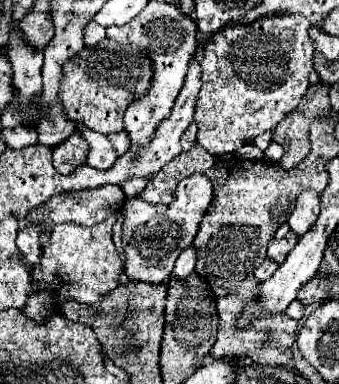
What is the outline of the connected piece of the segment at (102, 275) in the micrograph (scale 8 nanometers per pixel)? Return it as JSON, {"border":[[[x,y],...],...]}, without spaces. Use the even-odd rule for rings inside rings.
{"border":[[[110,217],[94,227],[80,227],[76,223],[60,223],[52,227],[50,243],[44,247],[40,265],[32,269],[32,283],[34,283],[34,297],[28,299],[26,307],[22,309],[24,315],[44,321],[48,309],[60,307],[64,301],[80,301],[84,305],[98,303],[108,291],[118,287],[120,273],[122,273],[122,259],[114,245],[112,227],[116,217]]]}

